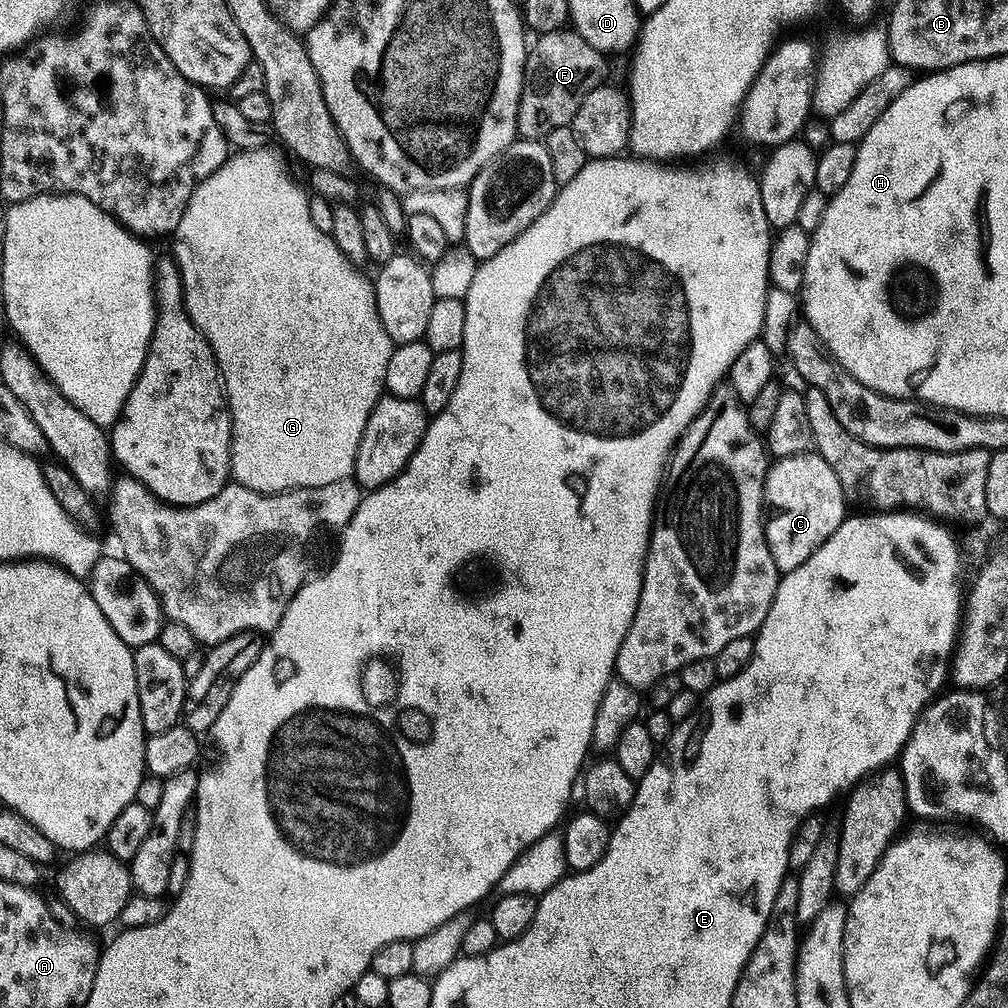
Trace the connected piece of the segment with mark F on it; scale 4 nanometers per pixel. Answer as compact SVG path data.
M575 30L559 32L542 32L535 37L536 45L531 45L524 62L524 89L520 92L520 105L516 115L516 131L525 140L540 140L559 128L569 127L578 110L582 106L582 98L590 94L590 90L599 88L605 83L608 64L605 53L599 52L586 38L582 38Z

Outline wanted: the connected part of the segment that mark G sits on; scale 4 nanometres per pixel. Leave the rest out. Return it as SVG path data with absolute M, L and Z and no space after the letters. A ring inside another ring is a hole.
M267 146L256 149L236 150L224 161L222 167L214 170L198 187L190 198L186 210L182 214L182 222L178 222L172 240L171 255L176 261L176 266L180 270L180 281L184 283L184 309L188 311L188 316L196 324L196 328L208 339L208 345L212 348L212 353L216 359L216 364L220 368L220 379L224 385L224 395L228 397L228 413L232 416L232 463L230 465L230 476L235 483L246 486L255 492L288 492L292 488L309 488L310 486L326 486L326 482L338 482L349 479L356 470L356 455L358 446L362 442L362 434L366 430L366 422L374 410L381 396L385 395L384 379L386 378L386 366L390 363L390 354L394 347L390 334L386 334L386 326L382 326L382 318L376 309L376 285L371 279L368 280L359 272L361 270L350 258L338 248L329 233L318 230L314 222L310 222L310 206L308 205L309 193L303 192L296 185L294 177L288 173L288 164L284 161L285 153L279 147Z

